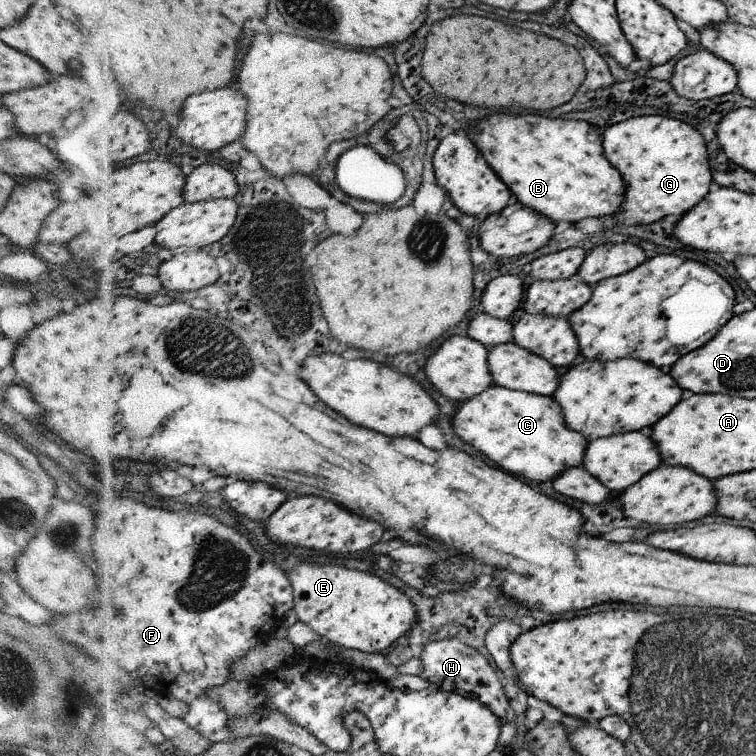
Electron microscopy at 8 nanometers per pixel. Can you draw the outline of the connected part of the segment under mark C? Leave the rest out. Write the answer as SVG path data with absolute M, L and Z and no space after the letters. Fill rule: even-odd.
M492 384L469 401L458 404L454 432L472 444L492 462L530 482L552 480L566 469L582 467L588 452L588 440L565 423L564 411L557 399Z

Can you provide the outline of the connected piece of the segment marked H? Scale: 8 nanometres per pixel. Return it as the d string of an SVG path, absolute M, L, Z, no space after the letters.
M442 640L442 642L428 642L423 646L423 652L420 660L423 664L422 678L434 682L440 689L446 692L455 692L465 695L471 699L478 699L486 706L489 706L494 714L500 718L501 722L508 718L508 700L504 696L502 684L496 678L494 666L486 662L484 656L480 656L476 650L468 648L462 642L456 640Z

